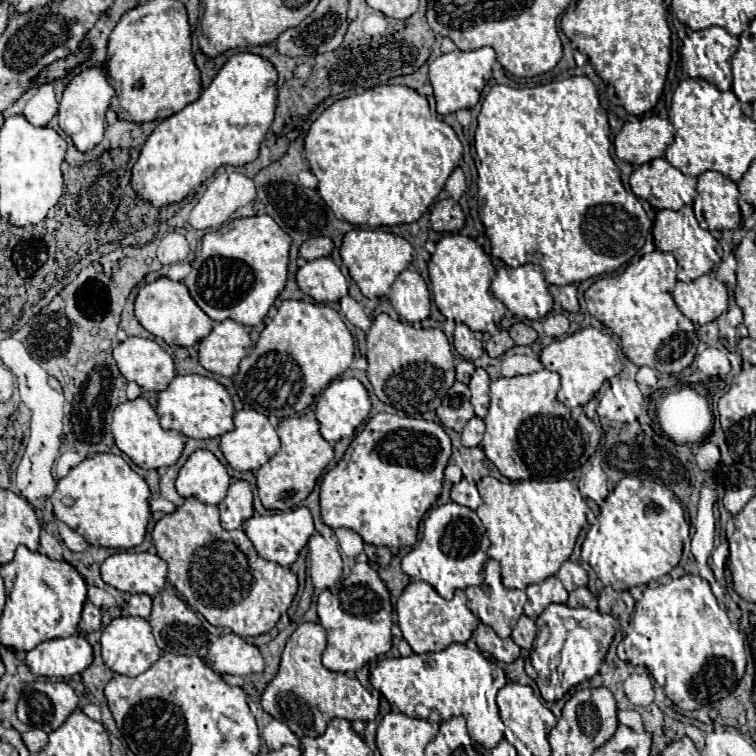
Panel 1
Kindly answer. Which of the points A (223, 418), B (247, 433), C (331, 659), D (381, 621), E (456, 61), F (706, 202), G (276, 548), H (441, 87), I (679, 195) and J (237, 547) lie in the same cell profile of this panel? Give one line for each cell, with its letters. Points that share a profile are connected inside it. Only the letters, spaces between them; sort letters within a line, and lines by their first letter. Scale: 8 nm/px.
A
B
C D
E H
F
G
I
J

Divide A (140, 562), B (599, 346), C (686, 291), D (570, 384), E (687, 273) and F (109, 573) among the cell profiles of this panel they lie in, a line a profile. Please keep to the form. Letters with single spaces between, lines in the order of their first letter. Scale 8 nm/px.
A F
B D
C
E

